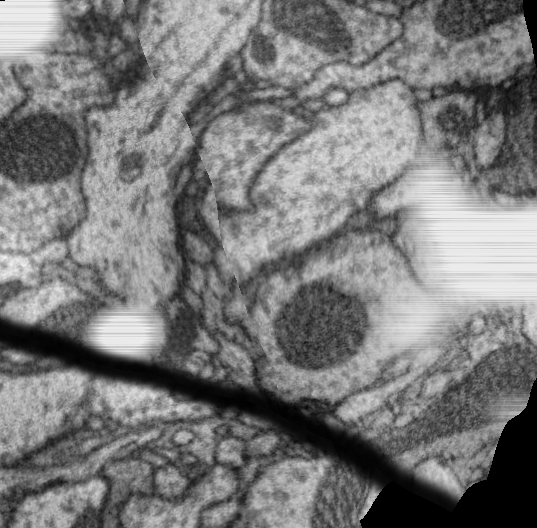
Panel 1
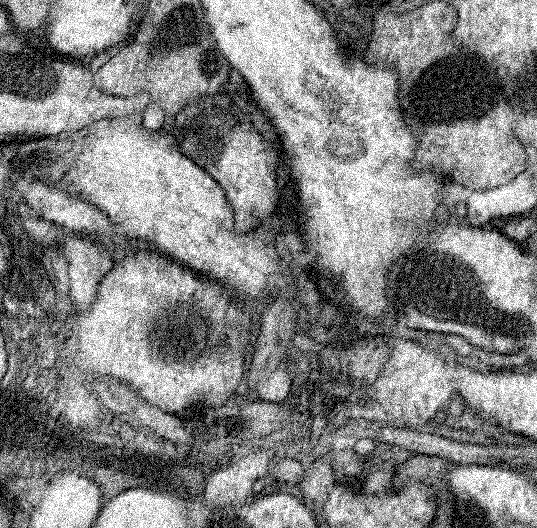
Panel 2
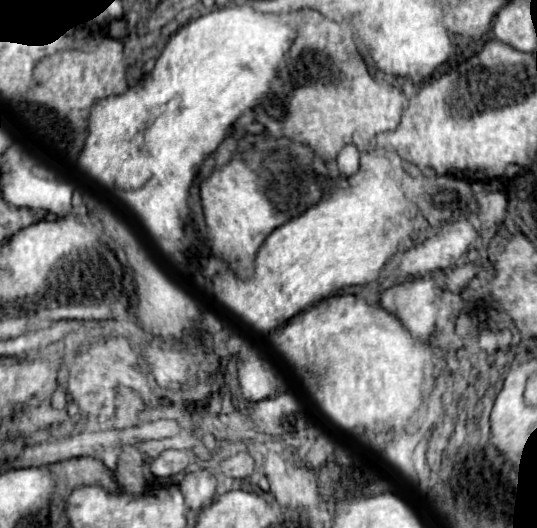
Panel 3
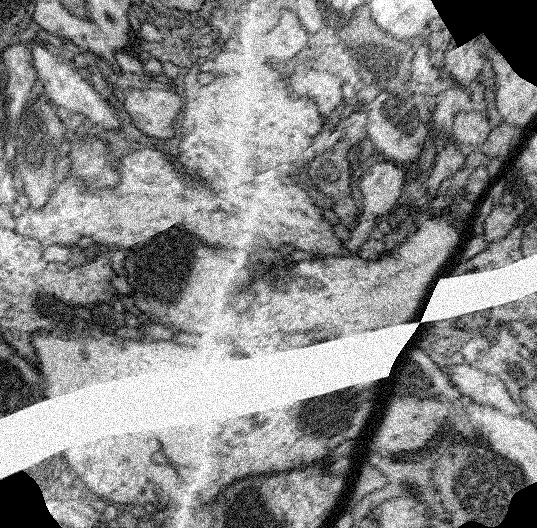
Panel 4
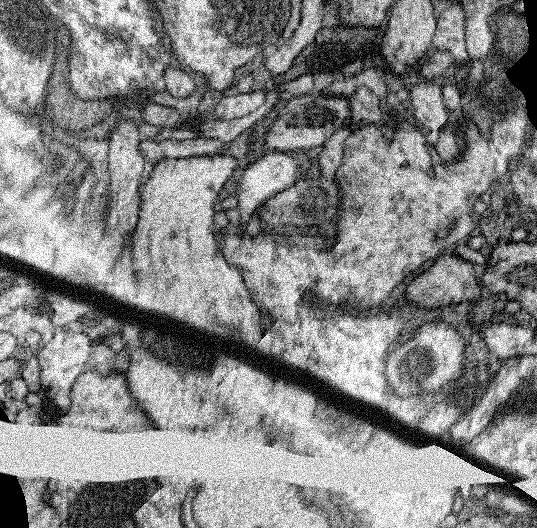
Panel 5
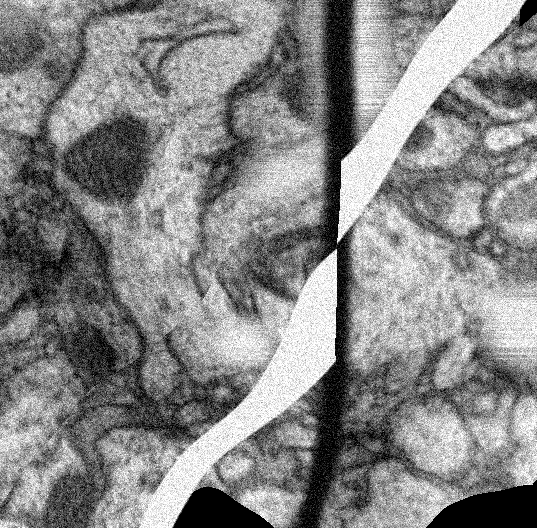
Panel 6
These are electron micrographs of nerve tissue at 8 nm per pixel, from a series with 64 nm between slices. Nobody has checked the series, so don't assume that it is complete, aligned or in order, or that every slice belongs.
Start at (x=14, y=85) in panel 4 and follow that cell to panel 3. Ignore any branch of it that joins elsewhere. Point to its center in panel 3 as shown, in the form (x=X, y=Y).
(x=492, y=206)

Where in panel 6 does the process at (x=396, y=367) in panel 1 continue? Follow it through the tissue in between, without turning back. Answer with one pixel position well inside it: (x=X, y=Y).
(x=364, y=403)

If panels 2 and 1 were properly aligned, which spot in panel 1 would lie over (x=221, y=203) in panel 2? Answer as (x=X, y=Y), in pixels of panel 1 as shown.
(x=264, y=176)

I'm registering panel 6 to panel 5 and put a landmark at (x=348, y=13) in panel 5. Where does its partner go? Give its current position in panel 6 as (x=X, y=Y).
(x=355, y=476)

